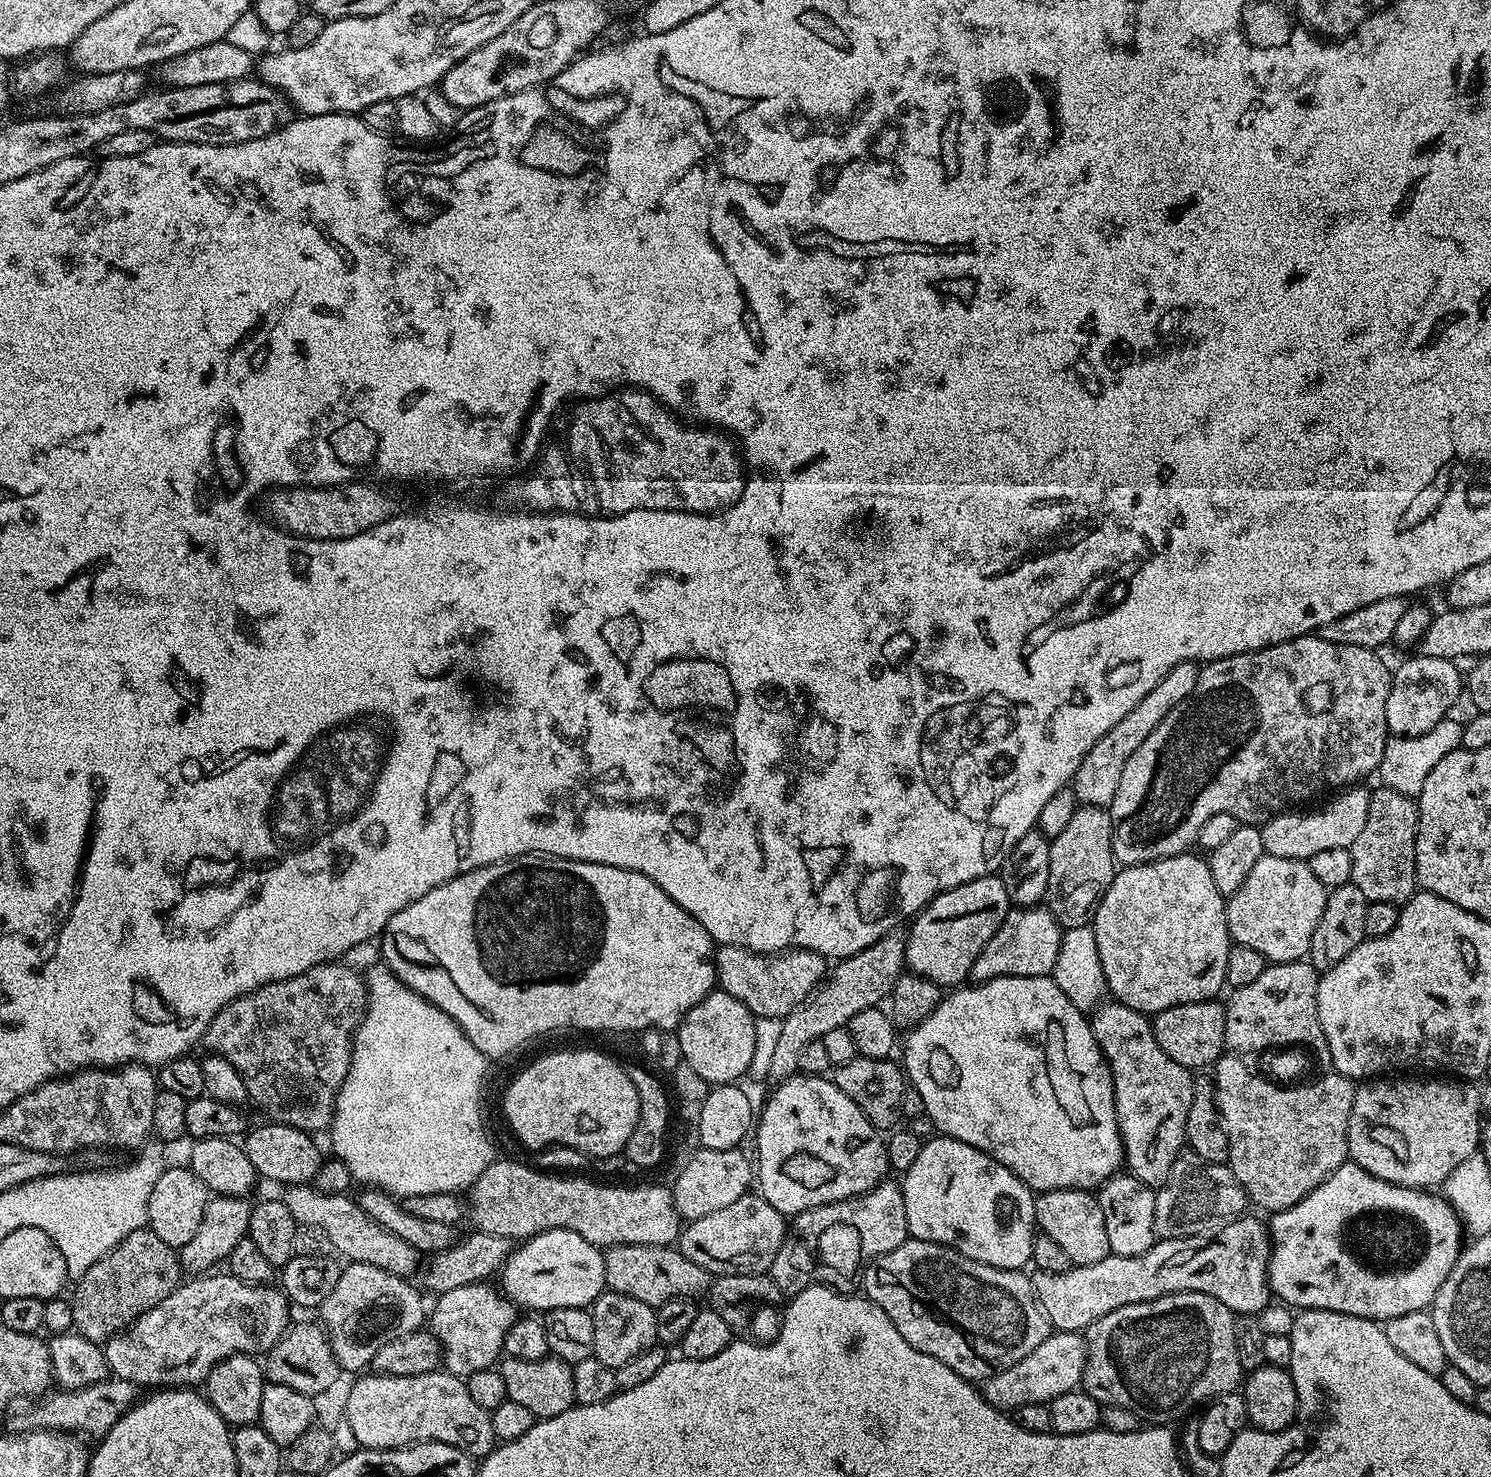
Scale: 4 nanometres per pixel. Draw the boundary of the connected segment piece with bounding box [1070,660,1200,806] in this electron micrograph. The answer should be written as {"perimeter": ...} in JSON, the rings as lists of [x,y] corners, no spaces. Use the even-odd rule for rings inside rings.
{"perimeter":[[[1191,660],[1174,666],[1174,670],[1170,670],[1170,674],[1166,674],[1166,678],[1162,678],[1162,682],[1158,682],[1158,686],[1154,686],[1154,690],[1150,690],[1150,694],[1146,694],[1142,702],[1138,702],[1138,706],[1134,706],[1134,710],[1130,710],[1126,718],[1122,718],[1122,722],[1110,726],[1110,730],[1106,730],[1106,734],[1098,738],[1096,745],[1084,755],[1084,761],[1070,781],[1070,787],[1076,792],[1076,799],[1081,805],[1111,805],[1122,778],[1122,770],[1126,770],[1126,762],[1130,762],[1130,754],[1134,754],[1134,750],[1138,750],[1138,746],[1142,746],[1142,742],[1146,742],[1146,738],[1154,734],[1162,718],[1166,718],[1166,714],[1170,714],[1170,710],[1178,706],[1178,702],[1191,694],[1199,677],[1200,668]]]}

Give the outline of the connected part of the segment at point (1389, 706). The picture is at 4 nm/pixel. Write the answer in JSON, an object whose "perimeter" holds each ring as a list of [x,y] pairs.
{"perimeter":[[[1415,654],[1400,669],[1392,672],[1390,694],[1386,698],[1386,722],[1393,736],[1426,734],[1449,715],[1452,703],[1462,696],[1462,672],[1453,661]]]}

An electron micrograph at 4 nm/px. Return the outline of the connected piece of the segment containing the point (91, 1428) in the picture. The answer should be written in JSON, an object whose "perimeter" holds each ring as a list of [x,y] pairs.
{"perimeter":[[[109,1378],[99,1380],[76,1392],[67,1390],[52,1390],[39,1397],[33,1408],[28,1408],[21,1414],[20,1420],[23,1427],[28,1430],[47,1430],[50,1432],[66,1432],[69,1434],[81,1434],[102,1438],[109,1430],[128,1413],[129,1408],[137,1403],[137,1385]]]}

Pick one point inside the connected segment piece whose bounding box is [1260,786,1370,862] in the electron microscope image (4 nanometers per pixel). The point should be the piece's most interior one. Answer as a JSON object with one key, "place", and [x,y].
{"place":[1296,834]}

